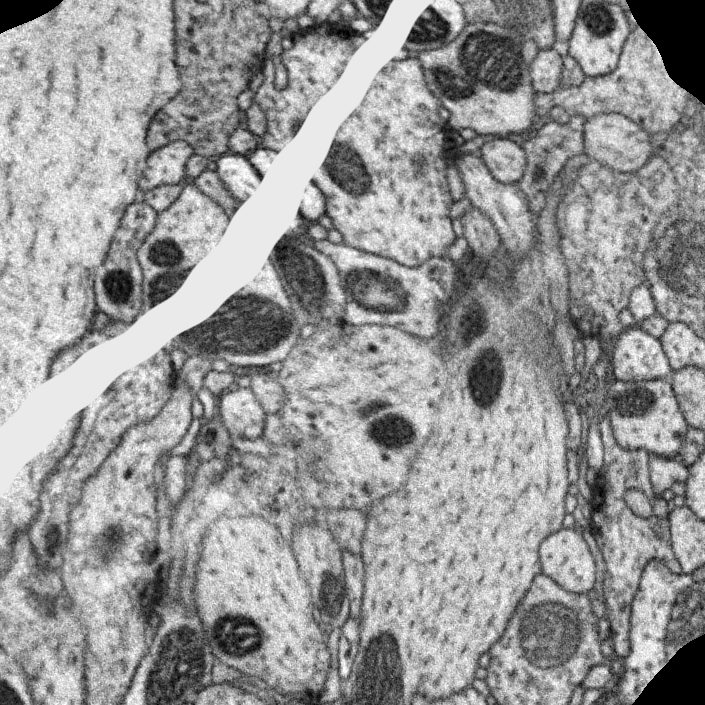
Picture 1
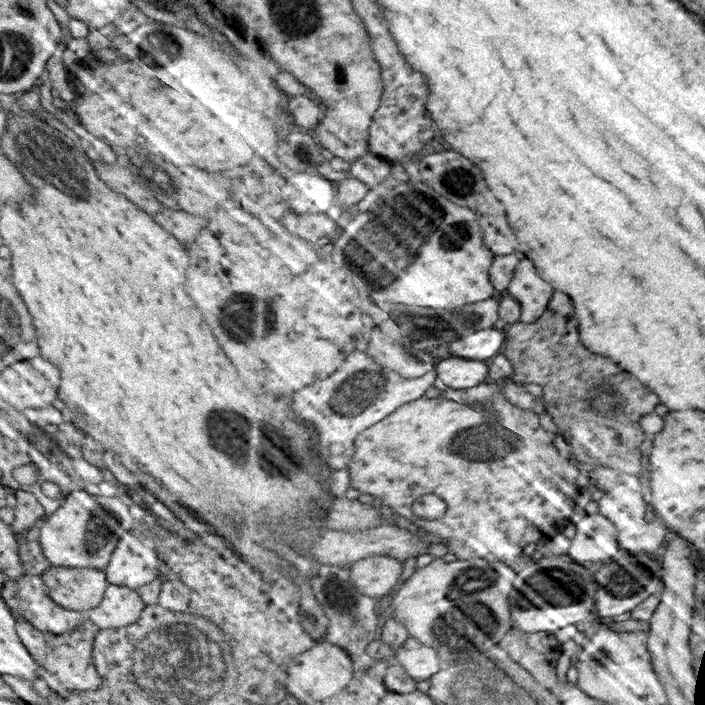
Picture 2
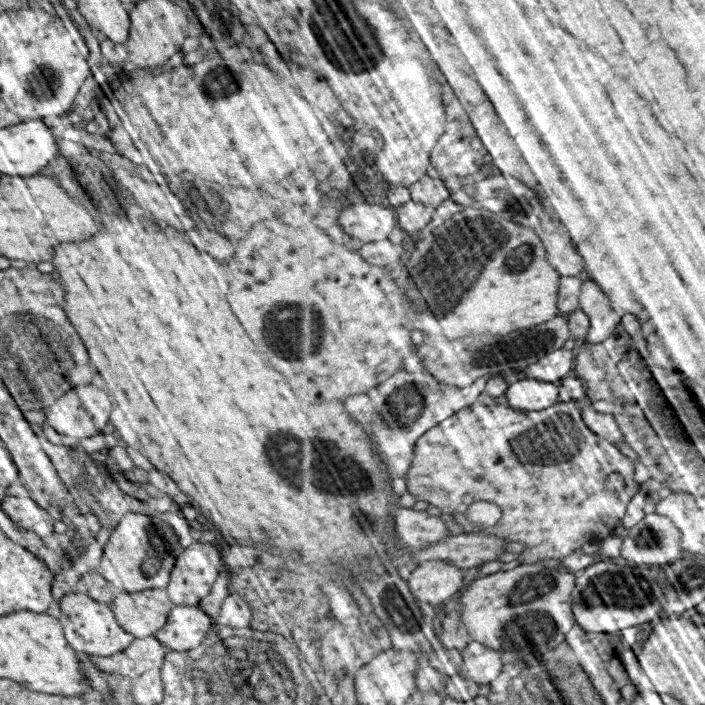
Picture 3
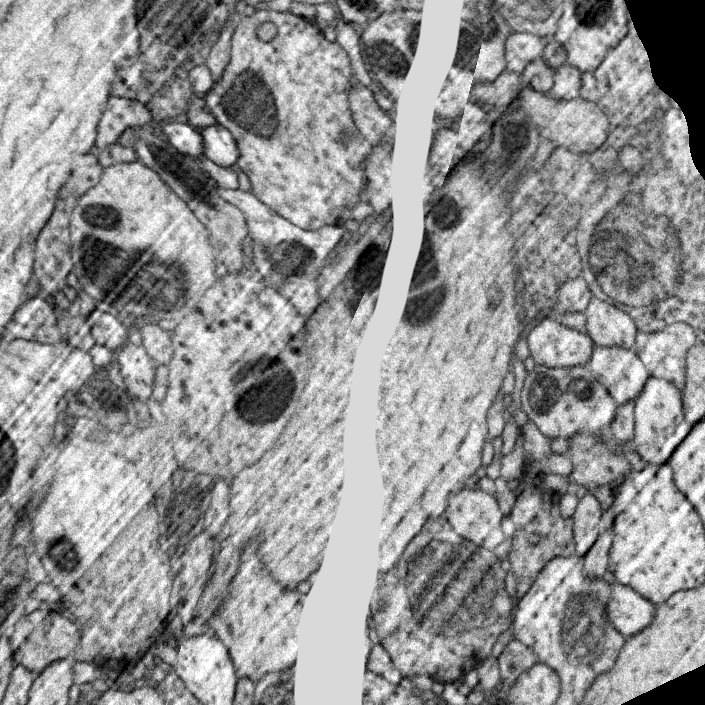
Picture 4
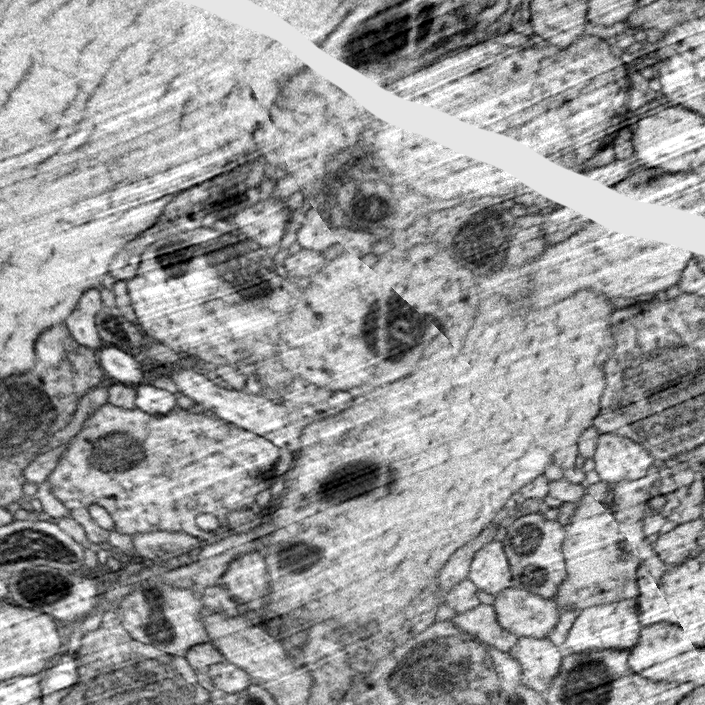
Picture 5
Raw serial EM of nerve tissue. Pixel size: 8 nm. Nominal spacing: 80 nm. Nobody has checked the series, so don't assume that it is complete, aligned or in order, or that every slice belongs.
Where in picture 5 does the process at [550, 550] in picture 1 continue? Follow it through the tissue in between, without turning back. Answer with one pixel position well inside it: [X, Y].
[617, 459]

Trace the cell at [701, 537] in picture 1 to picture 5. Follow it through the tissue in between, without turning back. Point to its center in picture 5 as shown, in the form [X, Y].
[672, 548]

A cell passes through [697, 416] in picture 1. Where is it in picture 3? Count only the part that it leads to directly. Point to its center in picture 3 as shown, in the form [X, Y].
[142, 614]

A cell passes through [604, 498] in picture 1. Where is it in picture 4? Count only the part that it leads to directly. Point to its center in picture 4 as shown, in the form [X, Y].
[542, 533]

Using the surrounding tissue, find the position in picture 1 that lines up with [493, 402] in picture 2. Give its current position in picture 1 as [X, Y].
[276, 127]

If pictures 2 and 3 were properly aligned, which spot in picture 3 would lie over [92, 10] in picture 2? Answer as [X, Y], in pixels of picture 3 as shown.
[147, 50]

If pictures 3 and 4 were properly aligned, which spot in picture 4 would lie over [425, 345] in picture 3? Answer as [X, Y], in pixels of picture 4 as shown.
[222, 263]

